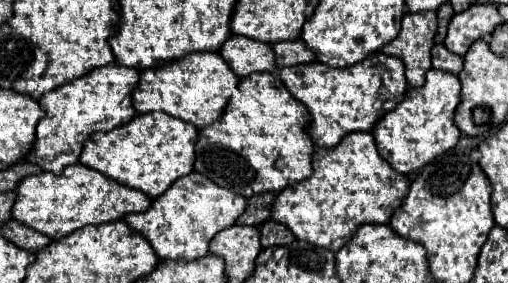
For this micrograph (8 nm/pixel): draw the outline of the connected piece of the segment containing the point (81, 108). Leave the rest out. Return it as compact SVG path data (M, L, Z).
M112 62L42 94L38 102L44 110L44 118L38 122L36 140L32 150L26 154L26 160L50 172L62 172L64 166L76 164L86 138L90 138L94 132L108 132L122 126L136 116L130 98L130 90L136 84L138 70Z

